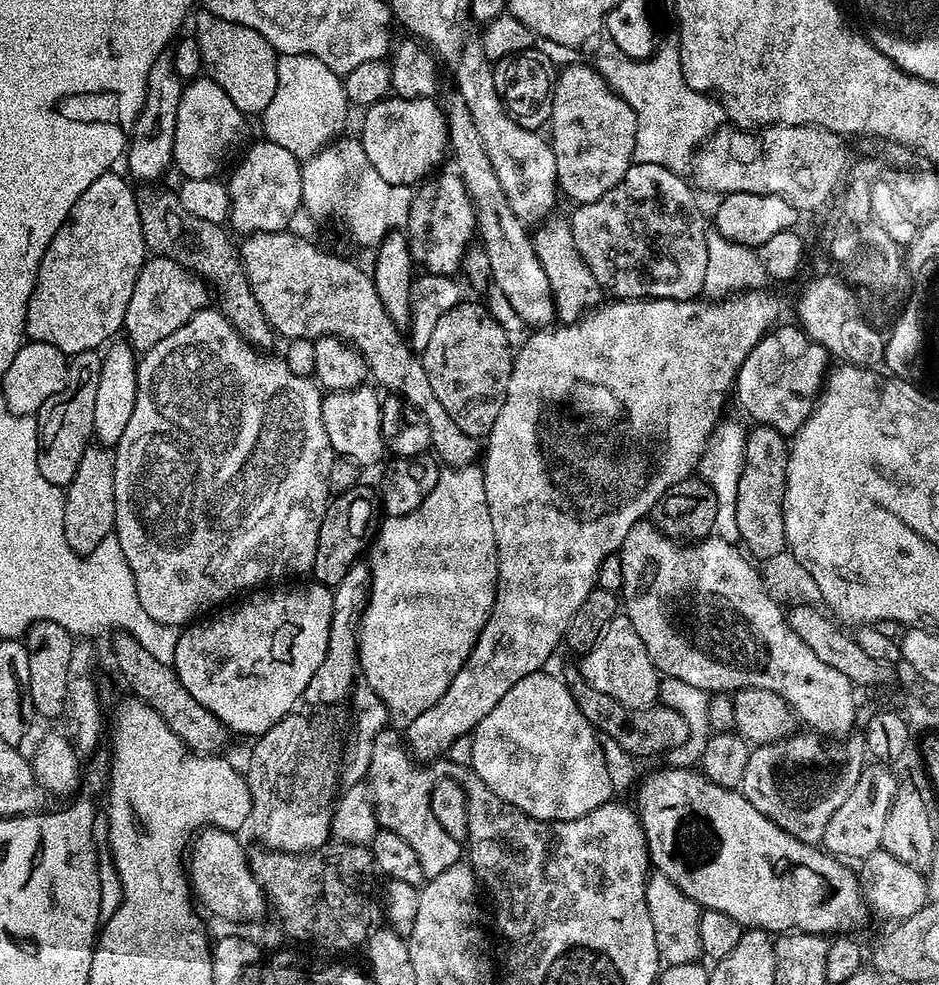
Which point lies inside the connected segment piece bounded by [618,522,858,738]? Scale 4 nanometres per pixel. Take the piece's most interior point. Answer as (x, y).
(703, 612)

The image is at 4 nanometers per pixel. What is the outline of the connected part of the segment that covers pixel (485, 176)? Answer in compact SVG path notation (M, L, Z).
M455 86L449 87L449 92L442 99L442 109L448 124L450 160L456 163L455 175L463 181L476 210L478 236L479 239L484 239L482 247L489 258L491 283L506 294L510 305L525 326L532 330L543 330L557 319L556 303L552 297L550 281L546 278L546 270L542 270L542 262L538 262L529 229L518 218L518 214L510 210L510 202L506 202L502 182L498 182L494 166L490 166L490 157L482 146L482 137L474 127L474 117Z

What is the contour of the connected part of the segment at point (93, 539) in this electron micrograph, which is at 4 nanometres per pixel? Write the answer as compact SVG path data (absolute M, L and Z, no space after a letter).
M90 446L86 454L82 454L82 462L78 464L78 474L68 483L64 492L64 529L66 542L79 556L87 558L96 547L113 535L116 527L116 511L114 510L114 474L112 473L113 457L104 452L100 446Z

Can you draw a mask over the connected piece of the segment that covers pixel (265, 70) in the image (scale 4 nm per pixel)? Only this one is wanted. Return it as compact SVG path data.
M203 8L195 11L193 22L192 35L198 42L199 53L202 54L209 79L222 86L234 106L245 116L261 115L277 90L278 53L256 30L226 22Z

